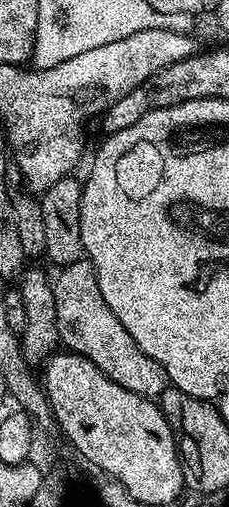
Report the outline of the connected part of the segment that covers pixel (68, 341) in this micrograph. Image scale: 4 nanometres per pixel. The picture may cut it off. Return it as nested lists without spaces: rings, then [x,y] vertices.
[[[83,256],[76,264],[61,267],[57,273],[58,278],[56,274],[53,283],[59,343],[69,353],[79,354],[92,360],[92,364],[96,364],[96,368],[100,368],[100,372],[104,372],[104,376],[108,376],[108,380],[120,384],[120,388],[128,388],[128,392],[136,392],[136,396],[144,396],[151,400],[161,398],[168,385],[164,368],[160,368],[160,364],[156,364],[156,360],[152,360],[152,356],[144,356],[144,352],[140,352],[136,340],[132,340],[132,336],[128,336],[128,328],[124,328],[124,324],[120,324],[120,320],[116,320],[116,312],[112,312],[112,308],[108,308],[108,303],[105,302],[104,295],[100,292],[100,284],[96,280],[96,268],[90,263],[90,259]]]

